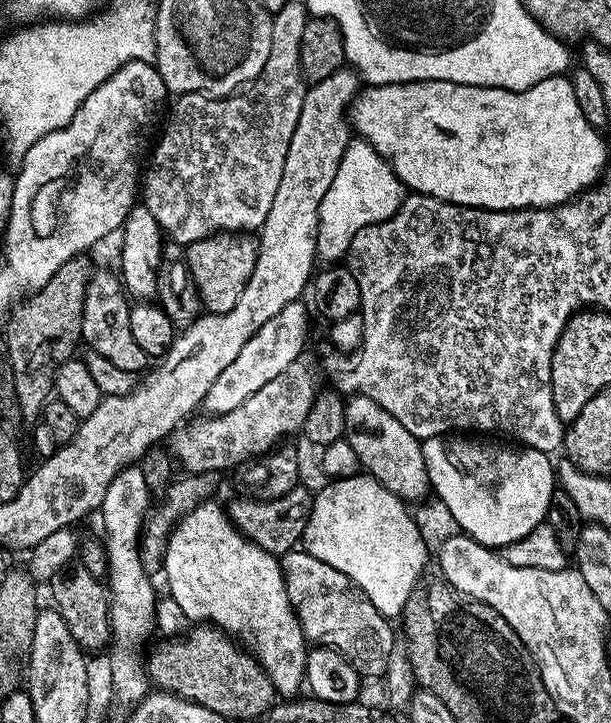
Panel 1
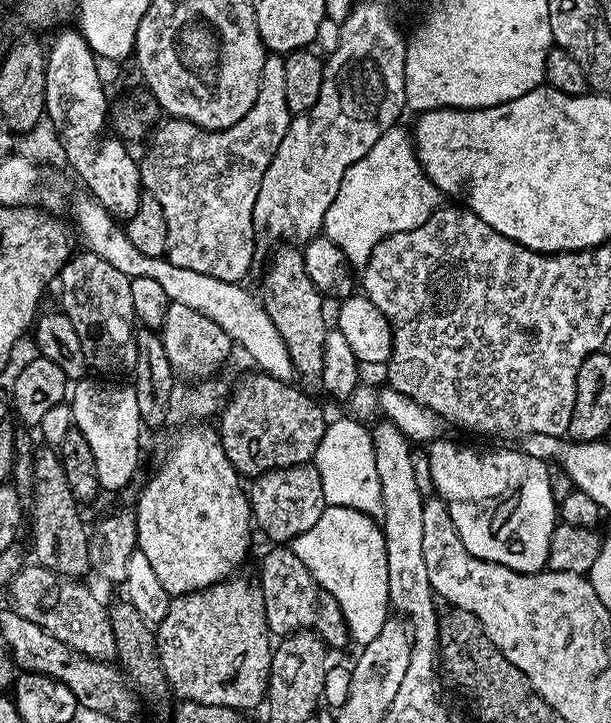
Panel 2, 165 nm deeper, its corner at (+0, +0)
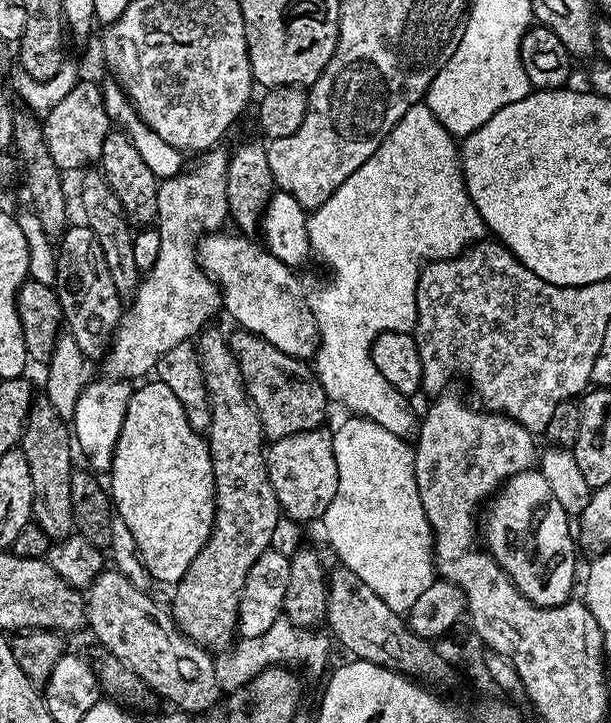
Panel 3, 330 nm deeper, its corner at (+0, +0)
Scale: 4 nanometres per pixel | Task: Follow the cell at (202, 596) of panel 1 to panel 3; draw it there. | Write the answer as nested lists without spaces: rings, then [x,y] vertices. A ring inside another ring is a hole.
[[[157,379],[146,383],[129,398],[124,431],[117,440],[110,469],[110,499],[126,520],[153,581],[172,586],[184,577],[212,532],[216,487],[207,439],[190,426],[186,410],[170,386]]]

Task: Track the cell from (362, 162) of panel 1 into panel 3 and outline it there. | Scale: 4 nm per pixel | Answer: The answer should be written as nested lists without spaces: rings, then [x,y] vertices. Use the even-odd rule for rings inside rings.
[[[421,102],[410,106],[406,114],[392,127],[390,134],[374,150],[372,157],[322,206],[311,209],[308,216],[308,243],[332,267],[336,281],[324,292],[324,301],[315,305],[316,325],[320,331],[320,346],[314,357],[314,372],[333,405],[349,408],[349,413],[378,422],[390,434],[411,441],[417,435],[418,416],[412,413],[409,397],[403,396],[374,366],[372,344],[383,332],[411,333],[416,326],[416,291],[420,273],[426,262],[448,260],[459,256],[485,235],[484,220],[478,214],[466,190],[464,171],[460,169],[457,141],[434,118]]]

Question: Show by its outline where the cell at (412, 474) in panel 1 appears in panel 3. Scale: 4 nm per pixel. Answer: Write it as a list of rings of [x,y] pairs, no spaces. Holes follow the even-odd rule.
[[[221,230],[215,234],[205,235],[198,245],[198,263],[206,275],[211,276],[219,284],[223,311],[228,311],[237,320],[236,324],[241,329],[255,333],[287,356],[303,362],[311,361],[320,346],[320,331],[316,325],[313,305],[308,305],[303,282],[296,277],[297,273],[293,269],[269,252],[267,247],[259,243],[254,244],[256,242],[253,239],[243,234],[227,236],[226,233],[227,231]]]

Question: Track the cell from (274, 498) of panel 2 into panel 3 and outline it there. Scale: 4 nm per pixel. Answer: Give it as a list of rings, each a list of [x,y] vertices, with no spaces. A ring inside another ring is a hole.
[[[321,426],[273,440],[267,449],[270,486],[274,486],[280,511],[287,519],[319,521],[338,494],[338,462],[334,462],[332,432],[326,429]]]

